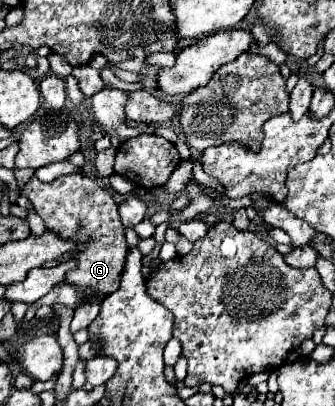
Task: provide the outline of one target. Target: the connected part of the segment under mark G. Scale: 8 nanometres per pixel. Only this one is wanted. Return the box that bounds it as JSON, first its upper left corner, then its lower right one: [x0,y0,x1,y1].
[24,173,130,299]

